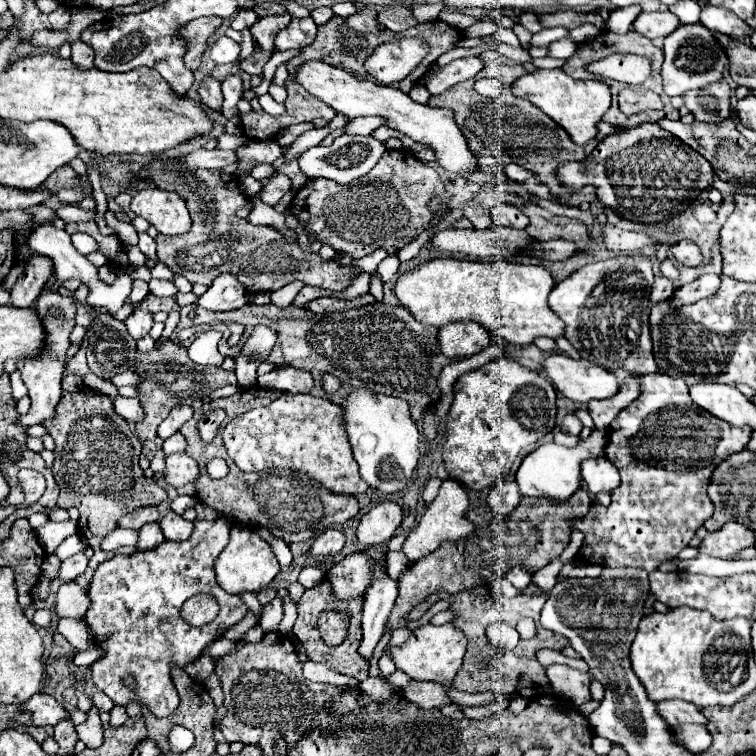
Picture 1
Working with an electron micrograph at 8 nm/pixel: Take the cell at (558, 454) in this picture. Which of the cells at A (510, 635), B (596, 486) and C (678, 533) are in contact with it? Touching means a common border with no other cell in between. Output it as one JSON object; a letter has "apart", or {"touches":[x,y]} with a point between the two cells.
{"A":"apart","B":{"touches":[582,463]},"C":{"touches":[606,439]}}

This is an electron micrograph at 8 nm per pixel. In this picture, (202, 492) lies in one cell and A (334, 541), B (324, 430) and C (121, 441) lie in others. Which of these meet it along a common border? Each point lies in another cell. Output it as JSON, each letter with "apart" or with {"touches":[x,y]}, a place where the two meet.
{"A":{"touches":[323,532]},"B":{"touches":[280,468]},"C":"apart"}

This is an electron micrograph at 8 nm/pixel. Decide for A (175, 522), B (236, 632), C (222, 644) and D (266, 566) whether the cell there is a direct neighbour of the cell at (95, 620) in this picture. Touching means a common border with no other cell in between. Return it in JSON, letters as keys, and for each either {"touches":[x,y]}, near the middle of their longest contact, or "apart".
{"A":{"touches":[183,540]},"B":{"touches":[235,624]},"C":{"touches":[211,642]},"D":{"touches":[214,573]}}

